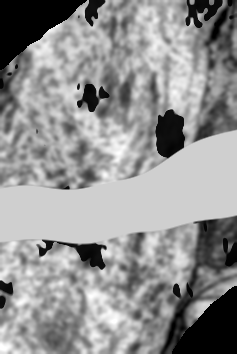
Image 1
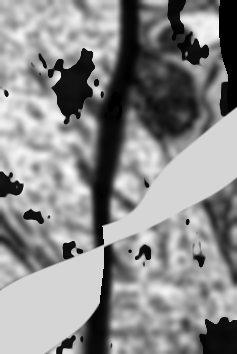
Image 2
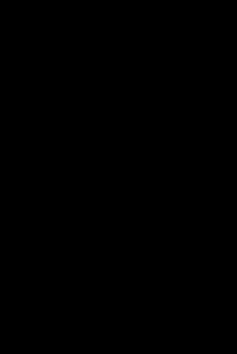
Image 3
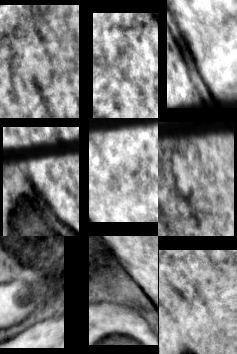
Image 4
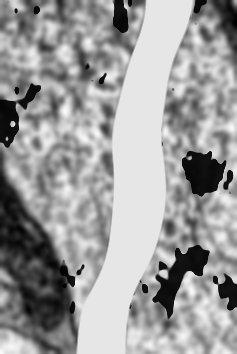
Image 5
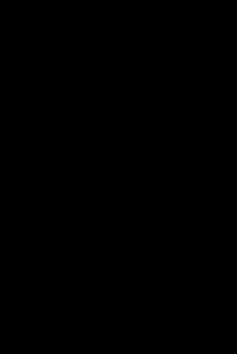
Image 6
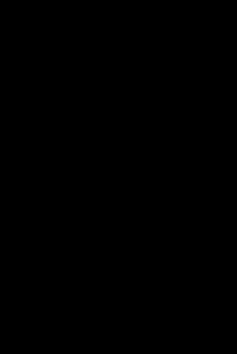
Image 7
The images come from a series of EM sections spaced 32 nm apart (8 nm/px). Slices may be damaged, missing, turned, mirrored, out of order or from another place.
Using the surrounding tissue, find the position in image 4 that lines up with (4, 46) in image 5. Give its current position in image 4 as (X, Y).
(0, 93)

